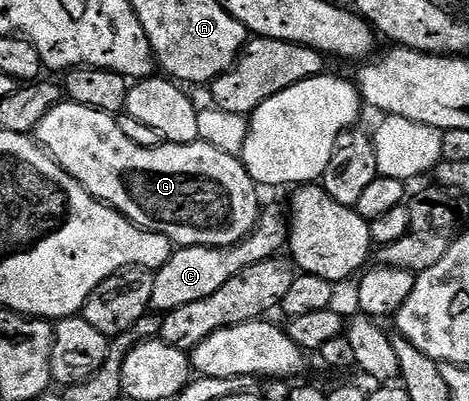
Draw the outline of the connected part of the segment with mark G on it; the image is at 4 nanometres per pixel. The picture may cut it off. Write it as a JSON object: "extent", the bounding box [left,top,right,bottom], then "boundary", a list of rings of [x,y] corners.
{"extent":[34,99,262,247],"boundary":[[[67,99],[61,100],[60,104],[53,107],[50,111],[46,111],[46,115],[42,119],[42,123],[38,123],[38,127],[34,130],[35,140],[42,148],[47,151],[54,160],[67,171],[67,173],[78,183],[82,183],[82,187],[97,201],[101,201],[104,205],[109,205],[111,209],[117,209],[126,219],[130,219],[141,230],[150,233],[161,233],[172,240],[173,246],[183,247],[186,245],[219,245],[227,247],[238,243],[244,237],[247,237],[253,229],[256,228],[260,219],[260,210],[262,208],[262,200],[256,192],[258,186],[252,180],[252,176],[246,171],[243,160],[234,154],[226,154],[220,151],[218,147],[214,147],[204,141],[195,141],[189,145],[169,145],[167,143],[156,143],[153,149],[147,149],[144,145],[139,145],[136,141],[131,141],[124,134],[122,126],[116,122],[117,118],[111,113],[103,113],[97,109],[91,109],[85,105],[76,105],[73,101]]]}

